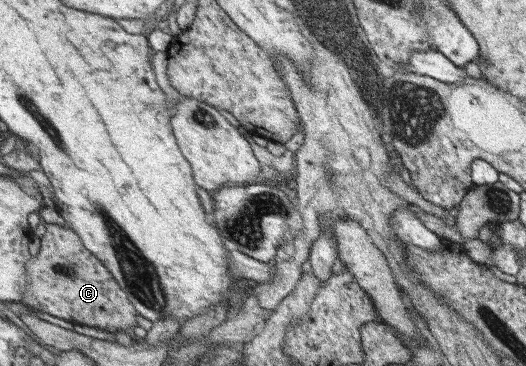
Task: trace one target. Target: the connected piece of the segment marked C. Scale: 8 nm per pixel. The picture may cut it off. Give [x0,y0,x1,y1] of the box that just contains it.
[22,224,144,341]

